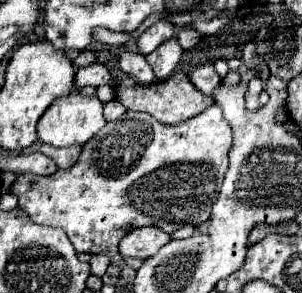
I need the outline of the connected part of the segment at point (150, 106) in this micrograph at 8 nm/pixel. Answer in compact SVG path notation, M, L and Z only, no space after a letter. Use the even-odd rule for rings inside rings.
M185 73L179 75L171 75L165 81L159 83L151 83L149 87L137 85L137 87L129 87L129 89L121 89L121 93L117 93L117 97L123 101L123 105L127 109L133 111L145 111L149 115L153 115L157 121L165 123L165 125L175 125L181 121L187 121L195 115L199 115L201 111L205 111L207 107L211 107L215 101L211 95L199 93L199 89L195 89L189 81L189 77Z

